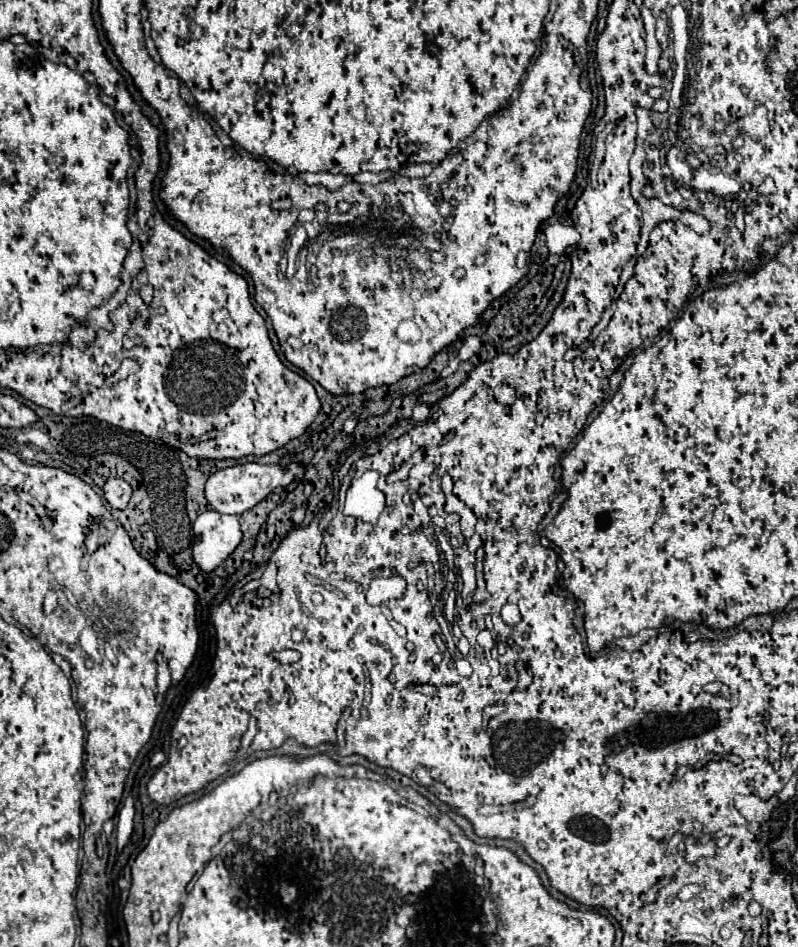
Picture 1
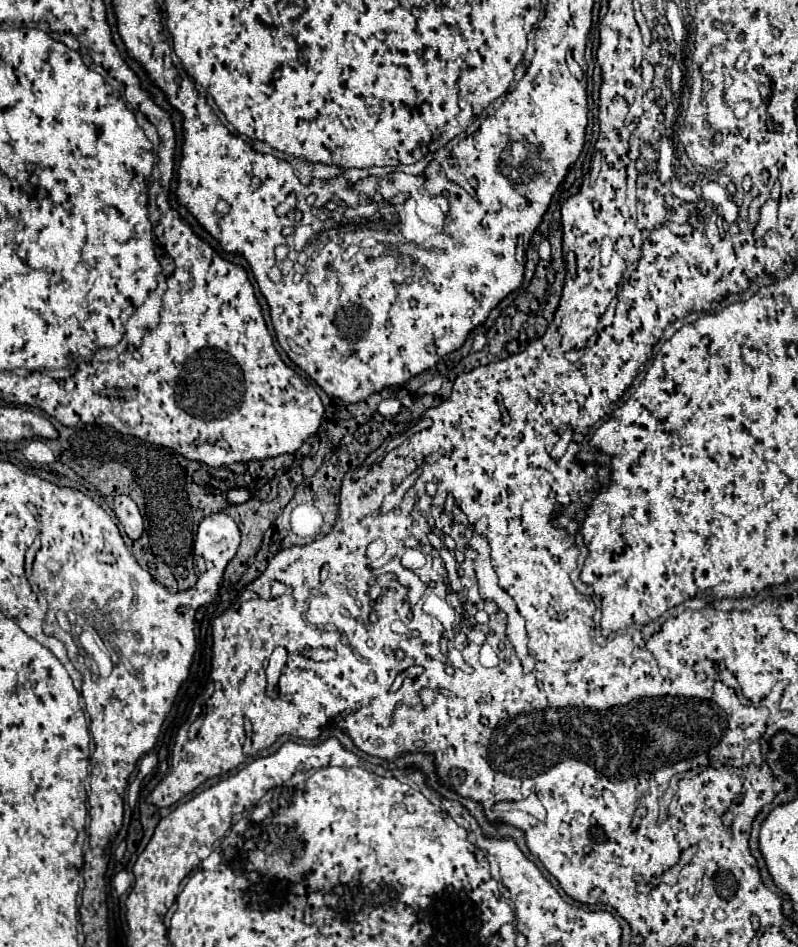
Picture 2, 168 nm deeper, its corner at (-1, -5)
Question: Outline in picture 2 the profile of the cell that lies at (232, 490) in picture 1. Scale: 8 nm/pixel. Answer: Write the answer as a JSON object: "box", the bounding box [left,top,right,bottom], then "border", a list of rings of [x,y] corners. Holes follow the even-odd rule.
{"box":[226,487,254,505],"border":[[[234,487],[226,491],[226,501],[232,505],[242,505],[246,501],[250,501],[254,497],[254,493],[248,487]]]}

